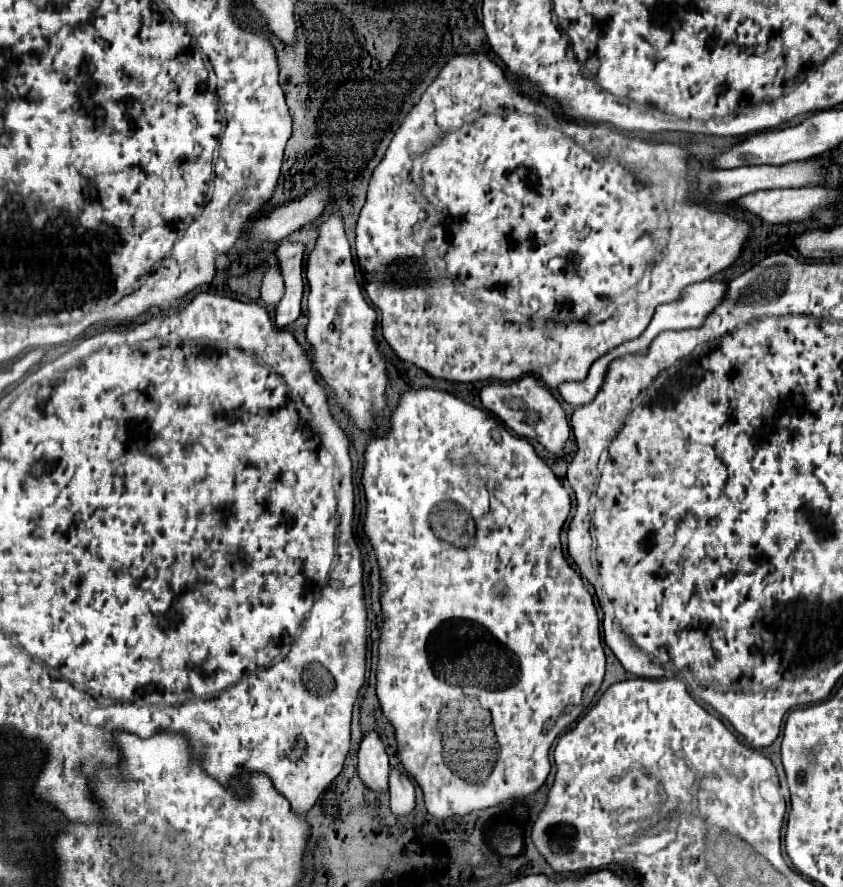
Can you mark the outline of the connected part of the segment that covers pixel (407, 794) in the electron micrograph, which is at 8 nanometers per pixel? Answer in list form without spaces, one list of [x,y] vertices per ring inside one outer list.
[[[398,767],[390,769],[390,809],[394,815],[408,815],[414,809],[414,785]]]

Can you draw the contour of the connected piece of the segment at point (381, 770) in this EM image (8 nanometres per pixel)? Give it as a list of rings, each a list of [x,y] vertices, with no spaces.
[[[368,731],[358,751],[358,773],[366,787],[374,791],[388,789],[388,755],[378,731]]]

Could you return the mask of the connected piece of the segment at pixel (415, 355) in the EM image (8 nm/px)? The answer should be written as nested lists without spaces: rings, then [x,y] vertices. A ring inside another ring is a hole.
[[[456,55],[456,57],[452,57],[448,63],[446,63],[446,67],[440,71],[440,75],[438,75],[438,79],[424,91],[424,95],[422,95],[422,99],[412,107],[412,111],[408,113],[408,117],[404,119],[404,123],[402,123],[402,127],[398,129],[394,135],[394,141],[388,145],[388,151],[386,151],[386,155],[384,155],[384,159],[378,163],[378,167],[374,169],[374,173],[372,173],[372,179],[370,179],[370,187],[368,187],[368,197],[366,197],[366,203],[364,203],[364,207],[362,207],[362,211],[360,211],[360,217],[358,217],[358,223],[356,223],[356,255],[358,255],[358,265],[360,265],[360,271],[364,273],[364,289],[366,289],[366,293],[368,293],[368,297],[370,297],[370,301],[374,303],[374,307],[376,309],[380,309],[382,311],[382,331],[384,331],[384,339],[388,341],[388,345],[396,351],[396,355],[402,359],[402,361],[408,361],[408,363],[414,363],[414,365],[418,365],[420,369],[424,369],[426,373],[430,373],[430,375],[434,375],[434,377],[442,377],[442,379],[448,379],[448,381],[462,381],[462,383],[472,383],[472,381],[484,381],[484,379],[498,379],[498,381],[516,381],[516,379],[520,379],[520,377],[524,377],[524,375],[534,375],[534,377],[538,377],[546,387],[558,387],[562,381],[582,381],[586,375],[588,375],[588,369],[590,369],[590,365],[598,359],[598,357],[602,357],[606,351],[610,351],[610,349],[614,349],[614,347],[618,347],[620,343],[624,343],[624,341],[630,341],[630,339],[634,339],[634,337],[638,337],[638,335],[642,335],[642,331],[648,327],[648,323],[650,323],[650,319],[652,319],[652,315],[654,315],[654,309],[656,309],[656,305],[660,305],[660,303],[670,303],[670,301],[676,301],[678,299],[678,295],[680,295],[680,289],[682,287],[686,287],[686,285],[692,285],[692,283],[698,283],[698,281],[704,281],[704,279],[708,279],[710,275],[714,275],[714,273],[718,273],[718,271],[722,271],[722,269],[726,269],[726,267],[730,267],[734,261],[736,261],[736,257],[740,255],[740,249],[742,249],[742,245],[744,245],[744,241],[746,241],[746,237],[748,237],[748,229],[750,229],[750,225],[748,223],[744,223],[744,221],[738,221],[738,219],[734,219],[732,215],[728,215],[728,213],[712,213],[712,211],[708,211],[704,205],[688,205],[688,191],[686,191],[686,179],[684,179],[684,169],[686,169],[686,163],[682,161],[684,159],[684,151],[680,149],[680,147],[676,147],[676,144],[670,143],[653,143],[647,140],[643,140],[635,137],[624,137],[622,133],[618,133],[618,131],[612,131],[612,129],[608,129],[610,127],[609,124],[605,123],[588,123],[582,121],[574,121],[574,120],[566,120],[564,117],[558,117],[558,115],[554,115],[554,111],[550,111],[548,107],[544,107],[542,103],[536,103],[536,101],[530,101],[530,99],[526,99],[526,97],[522,97],[518,91],[516,91],[516,87],[512,85],[512,83],[508,83],[506,81],[506,75],[504,75],[504,71],[494,63],[494,61],[490,61],[486,55]],[[416,156],[419,156],[419,159],[422,160],[426,156],[426,161],[424,161],[424,165],[422,165],[422,179],[424,179],[424,197],[426,197],[426,202],[420,199],[421,191],[423,187],[420,185],[416,185],[416,181],[412,179],[412,167],[413,160]],[[431,212],[434,212],[437,218],[437,221],[440,219],[440,226],[443,227],[442,231],[444,231],[444,239],[450,243],[450,247],[448,247],[448,253],[446,253],[446,257],[444,257],[444,261],[448,263],[446,265],[446,269],[450,271],[450,275],[458,281],[458,283],[462,283],[468,291],[466,293],[460,293],[458,291],[458,285],[456,285],[456,281],[452,281],[452,279],[448,279],[446,277],[446,273],[442,273],[442,275],[438,275],[438,271],[436,269],[428,269],[428,265],[426,265],[426,251],[429,249],[439,250],[439,246],[432,247],[432,229],[428,234],[423,232],[423,229],[432,222]],[[652,252],[652,265],[650,265],[650,274],[646,273],[646,265],[648,262],[647,259],[651,256]],[[645,277],[645,282],[648,283],[647,287],[639,286],[639,281],[643,280]],[[478,303],[490,303],[490,305],[496,305],[498,309],[500,309],[500,313],[494,309],[494,315],[490,315],[490,311],[488,311],[488,307],[484,307],[484,305],[478,305]],[[512,313],[520,313],[520,315],[524,315],[524,321],[522,323],[518,323],[518,321],[510,321],[508,317],[512,315]],[[502,321],[510,321],[510,323],[514,323],[514,325],[510,325],[508,329],[502,329]]]

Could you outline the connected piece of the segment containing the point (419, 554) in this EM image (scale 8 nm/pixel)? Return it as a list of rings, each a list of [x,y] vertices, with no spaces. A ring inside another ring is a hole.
[[[438,389],[406,391],[400,399],[400,405],[392,413],[392,429],[382,437],[374,437],[368,443],[364,457],[366,457],[364,475],[362,475],[362,485],[366,493],[364,531],[378,557],[378,565],[384,581],[382,609],[386,617],[380,635],[380,645],[378,645],[376,691],[386,719],[396,729],[396,739],[400,743],[400,761],[404,769],[416,777],[418,785],[424,791],[426,809],[434,817],[466,815],[504,801],[526,797],[538,791],[550,773],[550,763],[546,763],[546,747],[552,747],[554,739],[568,725],[572,725],[578,719],[578,715],[588,707],[588,703],[600,689],[602,677],[605,675],[606,655],[600,641],[600,621],[598,621],[594,597],[586,589],[580,575],[568,565],[560,547],[560,533],[570,515],[570,493],[562,487],[562,483],[554,477],[552,469],[536,455],[534,447],[526,439],[512,435],[490,413],[480,411],[456,399],[454,395]],[[442,501],[452,501],[462,509],[466,509],[468,513],[472,513],[476,523],[476,537],[472,549],[454,551],[454,545],[440,541],[432,533],[428,517],[430,511]]]

